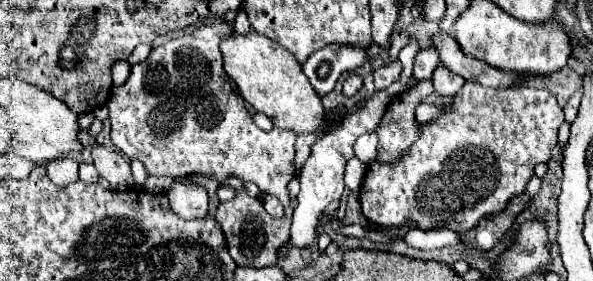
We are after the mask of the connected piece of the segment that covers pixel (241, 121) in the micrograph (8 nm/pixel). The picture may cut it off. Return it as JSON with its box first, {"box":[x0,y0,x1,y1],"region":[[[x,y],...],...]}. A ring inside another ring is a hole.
{"box":[108,22,296,204],"region":[[[216,22],[200,26],[182,38],[170,40],[150,52],[150,56],[132,66],[130,78],[122,86],[112,86],[108,98],[110,124],[112,124],[112,144],[128,160],[140,160],[148,176],[170,176],[170,178],[188,178],[188,176],[206,176],[216,182],[226,178],[240,178],[242,182],[254,182],[262,194],[278,196],[280,202],[288,204],[288,182],[294,178],[294,142],[296,134],[290,130],[272,128],[270,132],[260,130],[248,110],[244,108],[244,98],[236,90],[236,84],[228,78],[222,66],[220,42],[232,36],[232,26],[228,22]]]}

